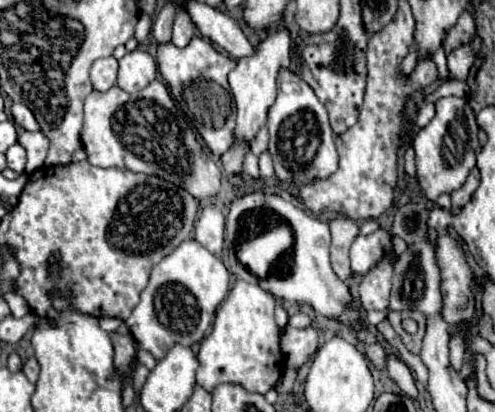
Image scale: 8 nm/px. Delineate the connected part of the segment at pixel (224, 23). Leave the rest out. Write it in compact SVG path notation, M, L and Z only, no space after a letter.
M190 1L186 9L200 33L210 41L218 43L222 49L226 49L230 57L242 59L254 55L254 45L244 37L242 29L236 25L232 17L198 1Z

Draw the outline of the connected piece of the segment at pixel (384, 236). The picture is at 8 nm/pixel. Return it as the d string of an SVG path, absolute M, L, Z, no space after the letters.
M378 229L366 237L356 237L356 241L350 247L352 271L356 275L364 275L366 271L370 271L380 261L380 257L392 251L390 239L390 233L384 229Z

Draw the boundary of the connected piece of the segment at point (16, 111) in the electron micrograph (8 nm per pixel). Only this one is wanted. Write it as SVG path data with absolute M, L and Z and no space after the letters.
M14 103L14 105L12 105L12 117L14 117L14 121L16 121L20 127L24 127L26 131L40 131L38 121L34 119L32 111L30 111L24 103Z

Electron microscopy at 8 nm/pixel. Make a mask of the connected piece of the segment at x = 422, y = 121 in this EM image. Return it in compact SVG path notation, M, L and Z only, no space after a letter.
M427 103L418 112L416 123L419 128L426 126L435 115L435 104Z

